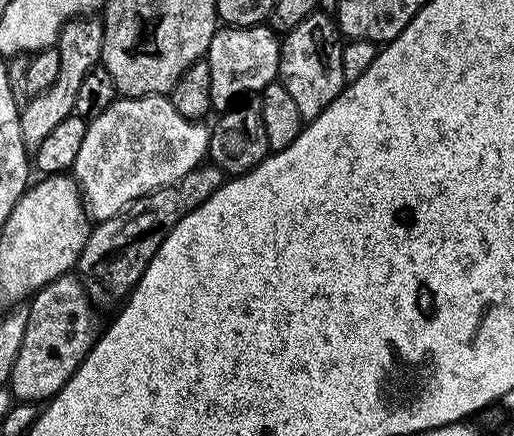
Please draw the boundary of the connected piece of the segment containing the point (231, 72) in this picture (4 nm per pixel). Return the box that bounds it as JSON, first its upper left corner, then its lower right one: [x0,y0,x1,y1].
[206,23,281,109]

